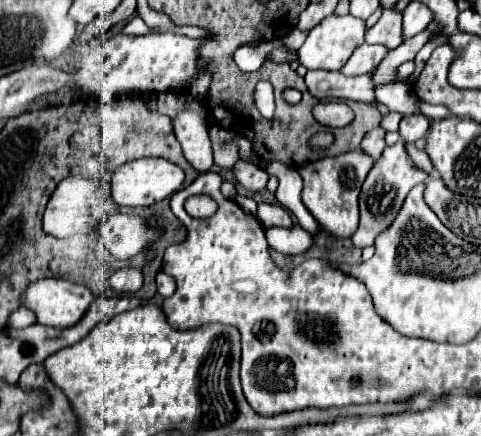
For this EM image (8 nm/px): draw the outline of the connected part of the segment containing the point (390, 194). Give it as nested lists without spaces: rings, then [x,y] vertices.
[[[397,141],[391,147],[385,147],[383,155],[375,161],[375,165],[369,171],[369,175],[367,175],[363,187],[361,187],[361,193],[359,193],[359,213],[361,213],[361,219],[359,219],[357,231],[351,237],[353,245],[355,247],[373,245],[375,237],[379,233],[383,233],[387,227],[391,227],[391,223],[395,221],[395,217],[397,217],[397,213],[399,213],[407,193],[415,185],[425,183],[425,181],[427,181],[427,173],[423,173],[419,167],[415,167],[411,163],[411,159],[407,157],[403,141]]]

